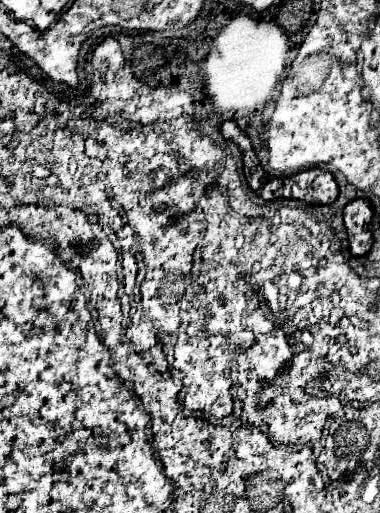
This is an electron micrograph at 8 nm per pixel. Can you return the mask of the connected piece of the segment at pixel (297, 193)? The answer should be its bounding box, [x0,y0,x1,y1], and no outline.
[284,168,339,204]

